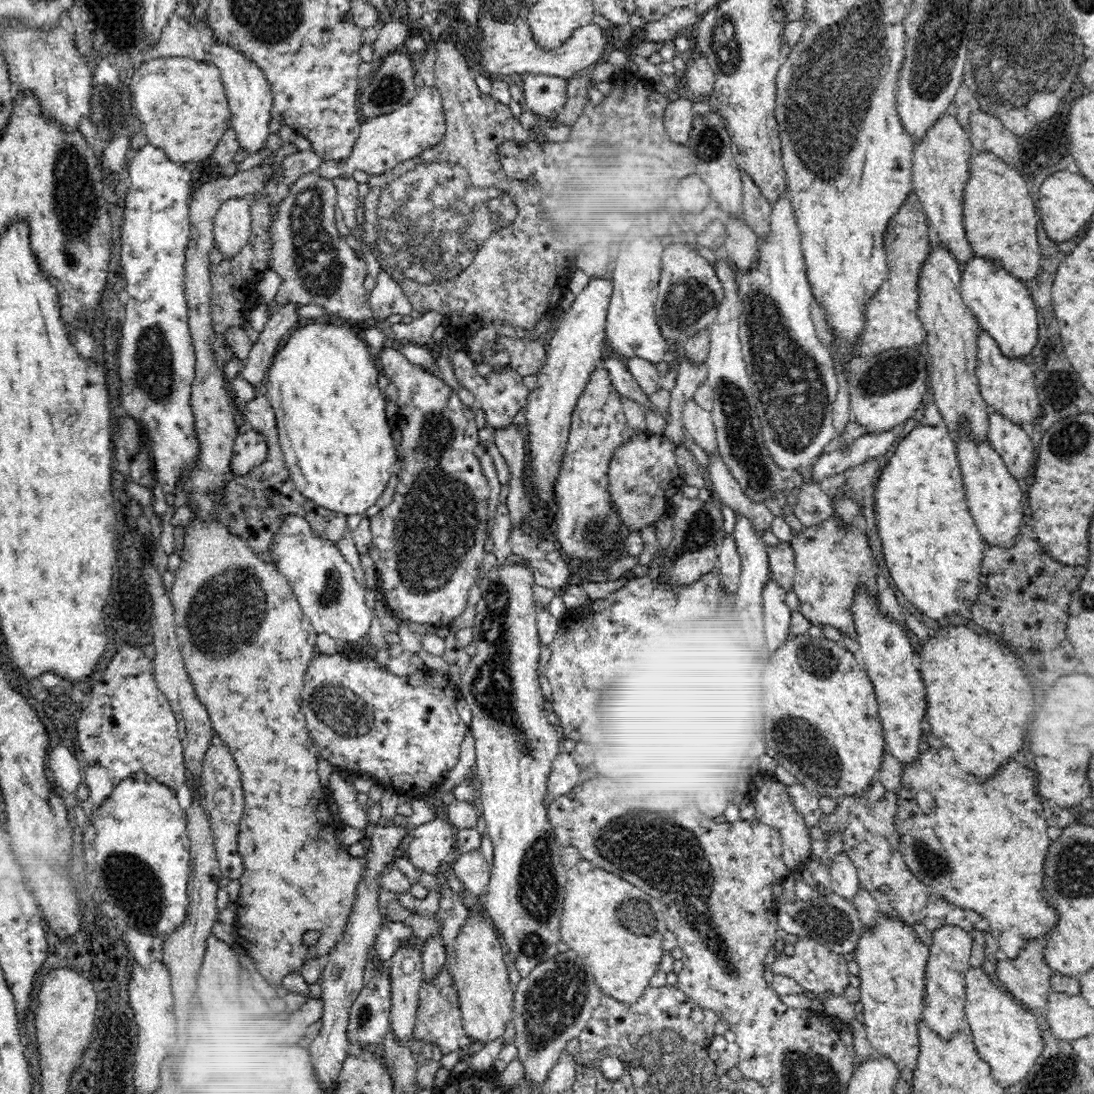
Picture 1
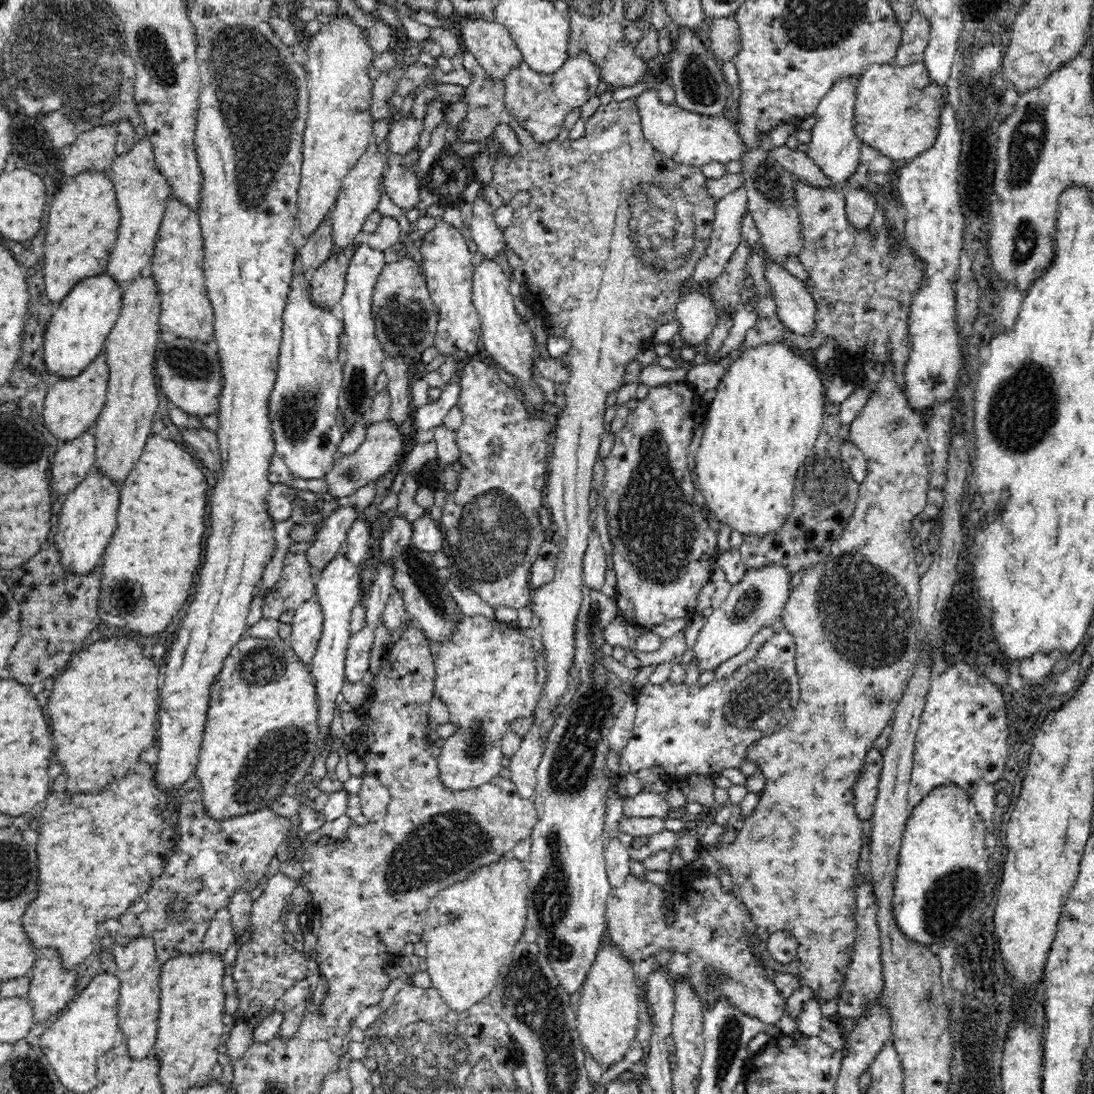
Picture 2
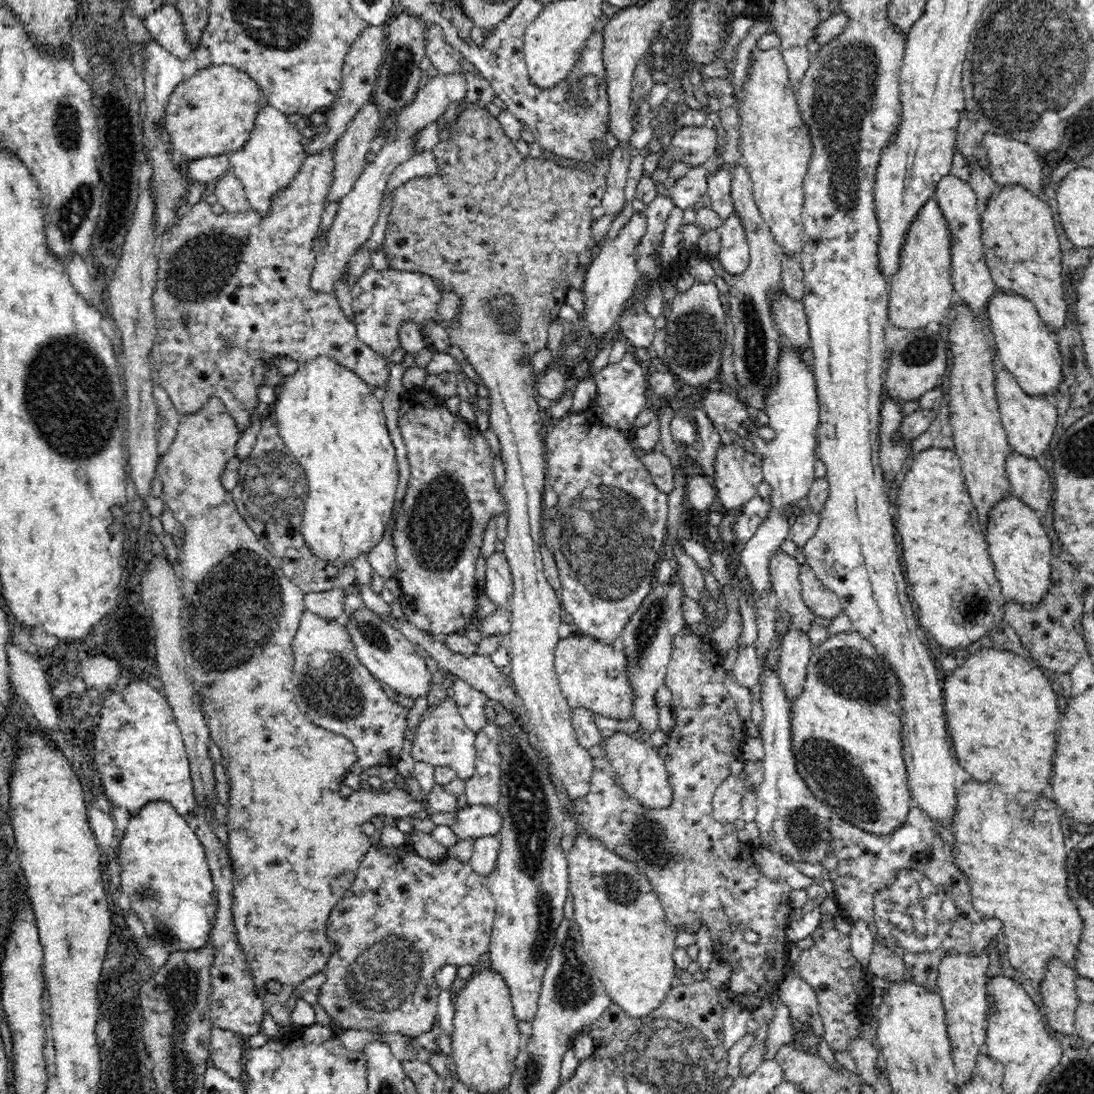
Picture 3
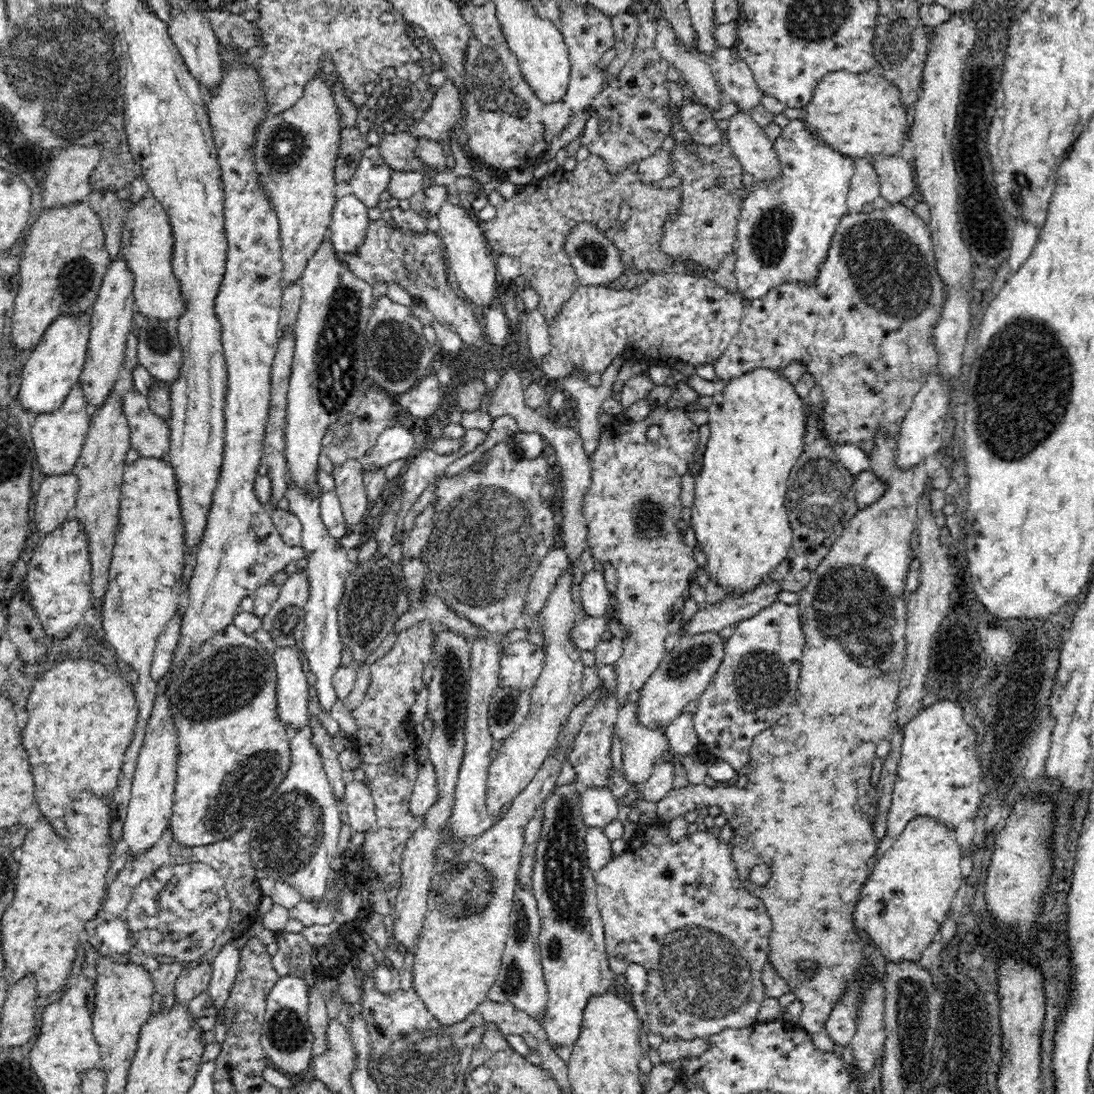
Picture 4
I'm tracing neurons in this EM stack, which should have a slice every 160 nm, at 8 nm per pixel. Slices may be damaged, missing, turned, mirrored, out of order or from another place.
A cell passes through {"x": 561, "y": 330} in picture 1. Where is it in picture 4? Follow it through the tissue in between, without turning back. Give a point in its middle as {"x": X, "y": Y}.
{"x": 472, "y": 262}

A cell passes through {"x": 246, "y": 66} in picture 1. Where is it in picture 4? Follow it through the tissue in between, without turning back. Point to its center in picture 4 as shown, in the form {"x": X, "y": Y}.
{"x": 782, "y": 231}

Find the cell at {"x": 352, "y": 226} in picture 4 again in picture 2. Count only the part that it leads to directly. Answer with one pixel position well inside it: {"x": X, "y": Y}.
{"x": 363, "y": 354}

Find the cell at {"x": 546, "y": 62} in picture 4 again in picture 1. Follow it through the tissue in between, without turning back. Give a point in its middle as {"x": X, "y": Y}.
{"x": 553, "y": 21}

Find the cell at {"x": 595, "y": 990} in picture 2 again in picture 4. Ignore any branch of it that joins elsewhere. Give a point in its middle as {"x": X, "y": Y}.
{"x": 603, "y": 1072}

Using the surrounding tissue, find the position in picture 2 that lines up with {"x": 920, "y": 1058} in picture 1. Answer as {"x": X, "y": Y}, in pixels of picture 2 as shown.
{"x": 173, "y": 1058}

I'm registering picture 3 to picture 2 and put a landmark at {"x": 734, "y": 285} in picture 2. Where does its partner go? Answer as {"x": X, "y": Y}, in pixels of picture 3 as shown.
{"x": 359, "y": 285}

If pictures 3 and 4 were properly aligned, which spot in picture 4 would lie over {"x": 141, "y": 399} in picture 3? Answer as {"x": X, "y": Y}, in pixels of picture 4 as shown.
{"x": 952, "y": 399}

